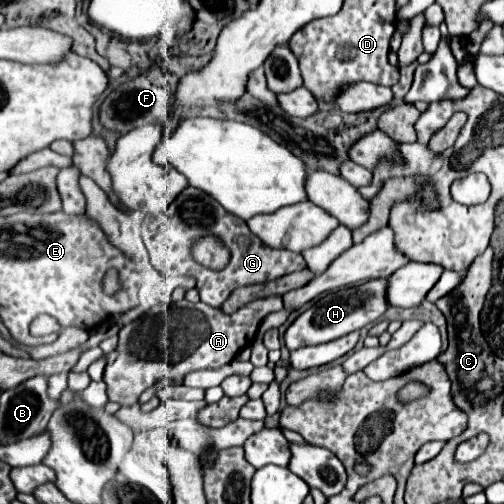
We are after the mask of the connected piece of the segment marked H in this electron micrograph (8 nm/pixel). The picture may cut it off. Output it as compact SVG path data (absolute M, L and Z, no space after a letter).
M376 278L376 280L368 280L360 286L348 286L336 292L328 292L324 296L320 296L318 300L312 302L312 306L302 312L286 330L284 334L284 344L286 348L298 350L302 346L316 346L316 344L326 344L330 340L342 338L354 330L364 328L370 322L376 322L388 308L388 298L386 298L386 288L388 288L388 280L386 278Z

